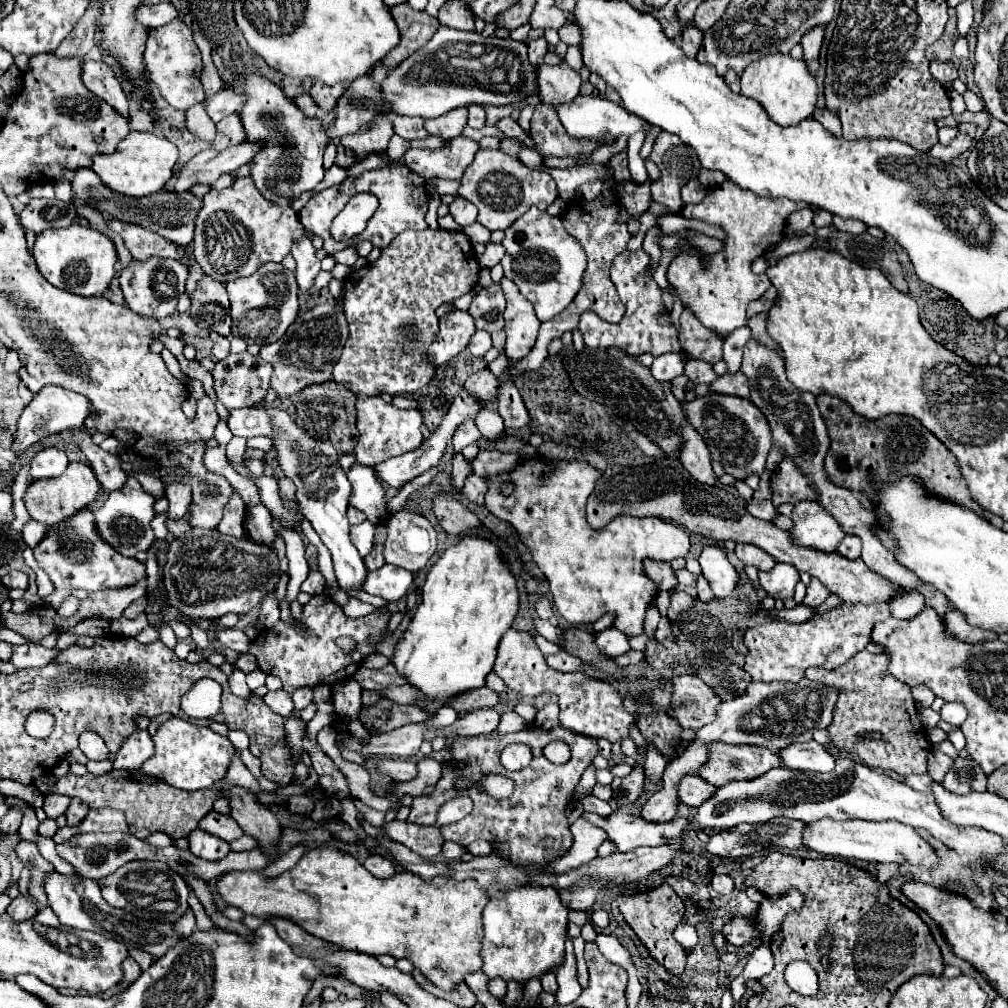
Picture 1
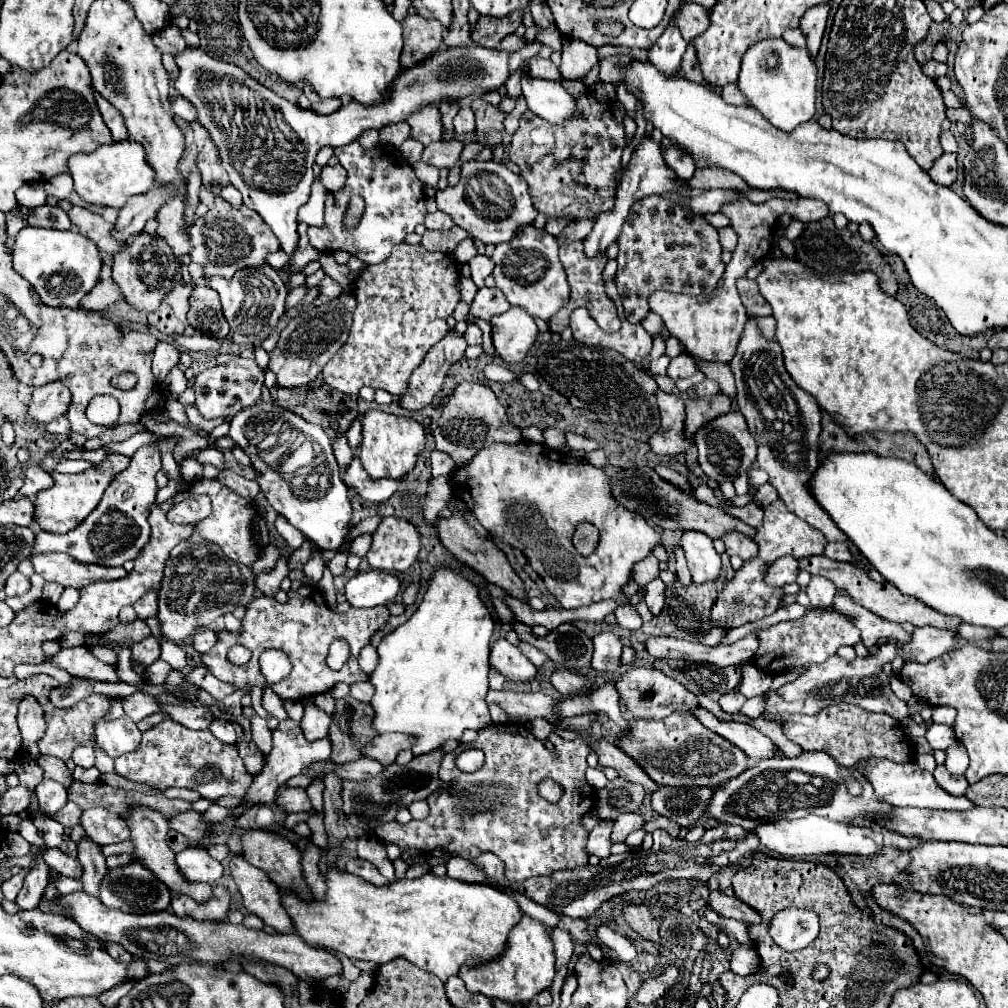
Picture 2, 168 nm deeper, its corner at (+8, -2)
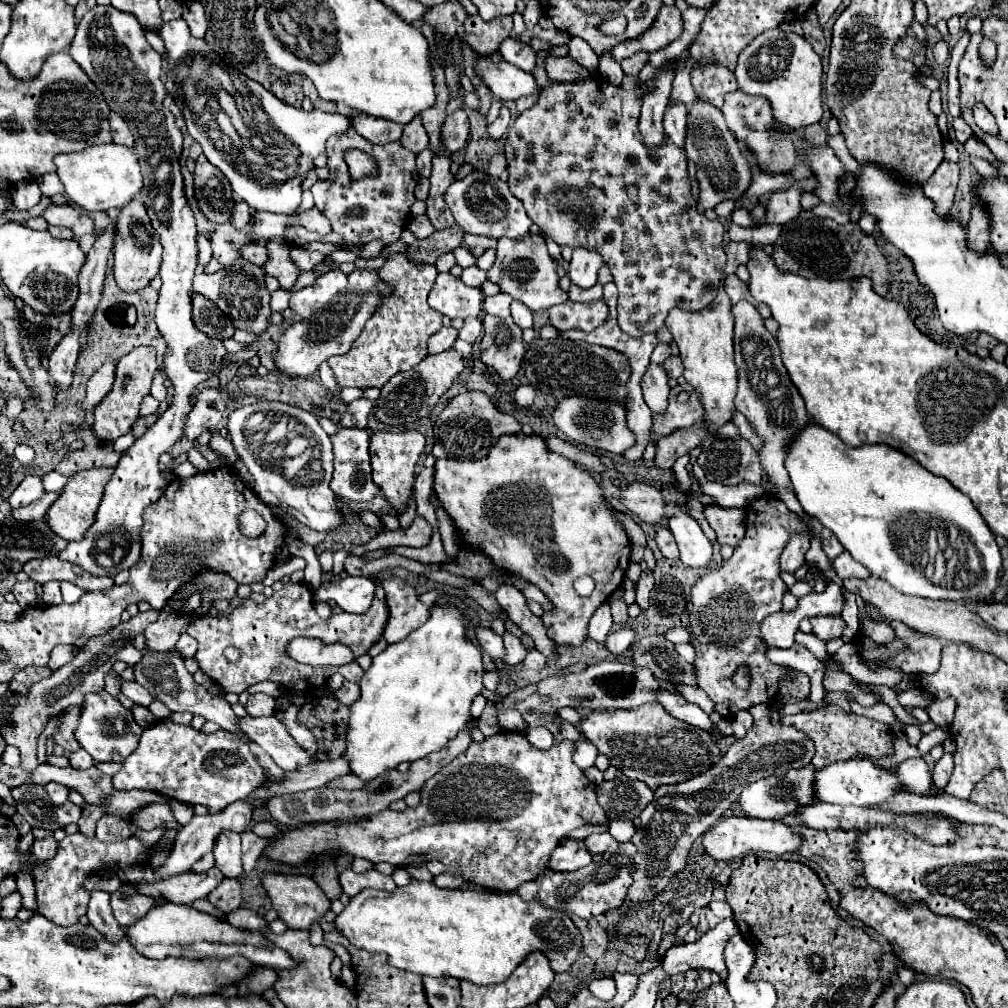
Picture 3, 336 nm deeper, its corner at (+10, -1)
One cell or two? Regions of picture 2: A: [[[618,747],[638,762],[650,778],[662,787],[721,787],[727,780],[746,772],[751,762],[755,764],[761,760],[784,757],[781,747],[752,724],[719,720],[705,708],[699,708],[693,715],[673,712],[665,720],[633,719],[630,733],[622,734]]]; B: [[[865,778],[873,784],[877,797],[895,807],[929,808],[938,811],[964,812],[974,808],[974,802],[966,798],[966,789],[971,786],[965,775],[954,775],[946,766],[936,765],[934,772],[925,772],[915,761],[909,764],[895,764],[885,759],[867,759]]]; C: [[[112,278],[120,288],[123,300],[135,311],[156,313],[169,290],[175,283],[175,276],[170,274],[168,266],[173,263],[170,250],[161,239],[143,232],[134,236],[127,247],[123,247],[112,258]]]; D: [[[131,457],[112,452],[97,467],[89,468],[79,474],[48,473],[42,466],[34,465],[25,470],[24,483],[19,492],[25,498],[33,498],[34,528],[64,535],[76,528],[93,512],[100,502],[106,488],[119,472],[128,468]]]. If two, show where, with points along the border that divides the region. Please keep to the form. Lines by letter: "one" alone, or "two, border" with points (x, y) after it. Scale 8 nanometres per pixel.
A: two, border (693, 715), (708, 728), (737, 746), (748, 757), (750, 762)
B: two, border (933, 773), (935, 781), (943, 789), (952, 795), (964, 796)
C: one
D: two, border (52, 474), (53, 483), (49, 487), (41, 489), (33, 498)

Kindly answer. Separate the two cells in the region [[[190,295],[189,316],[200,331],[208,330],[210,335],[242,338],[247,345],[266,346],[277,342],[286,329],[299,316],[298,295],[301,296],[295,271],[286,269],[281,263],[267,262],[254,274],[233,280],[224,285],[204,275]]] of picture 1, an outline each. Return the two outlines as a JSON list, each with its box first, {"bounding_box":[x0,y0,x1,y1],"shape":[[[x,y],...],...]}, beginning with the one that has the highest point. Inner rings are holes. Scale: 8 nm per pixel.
[{"bounding_box":[225,262,301,347],"shape":[[[267,262],[254,271],[254,274],[233,280],[225,287],[230,301],[231,334],[233,337],[242,338],[247,345],[257,344],[262,347],[277,342],[284,336],[286,329],[293,325],[301,311],[301,308],[298,309],[298,295],[301,296],[301,293],[295,271],[286,269],[281,263]]]},{"bounding_box":[188,275,232,336],"shape":[[[206,275],[197,284],[194,293],[190,295],[191,305],[190,311],[188,311],[189,316],[202,332],[208,330],[208,332],[212,332],[210,335],[230,336],[232,319],[230,301],[225,285]]]}]

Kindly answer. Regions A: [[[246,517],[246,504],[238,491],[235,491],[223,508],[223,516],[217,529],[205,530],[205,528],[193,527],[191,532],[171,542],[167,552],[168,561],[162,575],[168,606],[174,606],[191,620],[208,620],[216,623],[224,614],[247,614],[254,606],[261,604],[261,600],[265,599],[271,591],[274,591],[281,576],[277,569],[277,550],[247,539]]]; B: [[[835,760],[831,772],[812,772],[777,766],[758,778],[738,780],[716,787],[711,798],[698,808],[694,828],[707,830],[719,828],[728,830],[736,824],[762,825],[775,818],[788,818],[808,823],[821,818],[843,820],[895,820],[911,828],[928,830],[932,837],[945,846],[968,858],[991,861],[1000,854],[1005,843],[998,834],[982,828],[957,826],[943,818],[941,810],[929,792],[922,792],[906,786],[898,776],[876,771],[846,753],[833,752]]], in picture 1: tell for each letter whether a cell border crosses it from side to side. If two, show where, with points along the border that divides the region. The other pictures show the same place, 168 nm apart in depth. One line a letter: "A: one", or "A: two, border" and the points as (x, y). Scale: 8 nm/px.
A: two, border (216, 529), (222, 533), (246, 539)
B: one

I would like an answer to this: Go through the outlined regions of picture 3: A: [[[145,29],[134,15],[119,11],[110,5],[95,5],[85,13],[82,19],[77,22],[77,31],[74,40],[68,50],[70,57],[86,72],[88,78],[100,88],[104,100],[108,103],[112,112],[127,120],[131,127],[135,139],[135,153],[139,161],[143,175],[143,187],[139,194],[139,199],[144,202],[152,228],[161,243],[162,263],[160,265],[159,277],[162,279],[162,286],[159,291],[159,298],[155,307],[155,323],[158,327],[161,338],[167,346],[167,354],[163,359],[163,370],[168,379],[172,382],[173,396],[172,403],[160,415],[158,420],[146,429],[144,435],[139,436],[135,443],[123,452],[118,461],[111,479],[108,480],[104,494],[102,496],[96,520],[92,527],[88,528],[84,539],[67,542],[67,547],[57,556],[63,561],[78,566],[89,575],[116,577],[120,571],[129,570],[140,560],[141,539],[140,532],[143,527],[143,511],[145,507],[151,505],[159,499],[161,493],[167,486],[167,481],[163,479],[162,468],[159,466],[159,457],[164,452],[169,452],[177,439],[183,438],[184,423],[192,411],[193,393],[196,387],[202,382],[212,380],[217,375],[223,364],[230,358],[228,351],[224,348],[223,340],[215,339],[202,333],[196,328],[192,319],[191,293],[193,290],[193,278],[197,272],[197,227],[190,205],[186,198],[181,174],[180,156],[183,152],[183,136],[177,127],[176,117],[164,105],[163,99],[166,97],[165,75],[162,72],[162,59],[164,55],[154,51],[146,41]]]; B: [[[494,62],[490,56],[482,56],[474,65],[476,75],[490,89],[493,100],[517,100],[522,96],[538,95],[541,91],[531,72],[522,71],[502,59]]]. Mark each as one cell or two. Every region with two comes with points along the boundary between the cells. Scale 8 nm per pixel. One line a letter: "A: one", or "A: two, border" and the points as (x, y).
A: one
B: one

